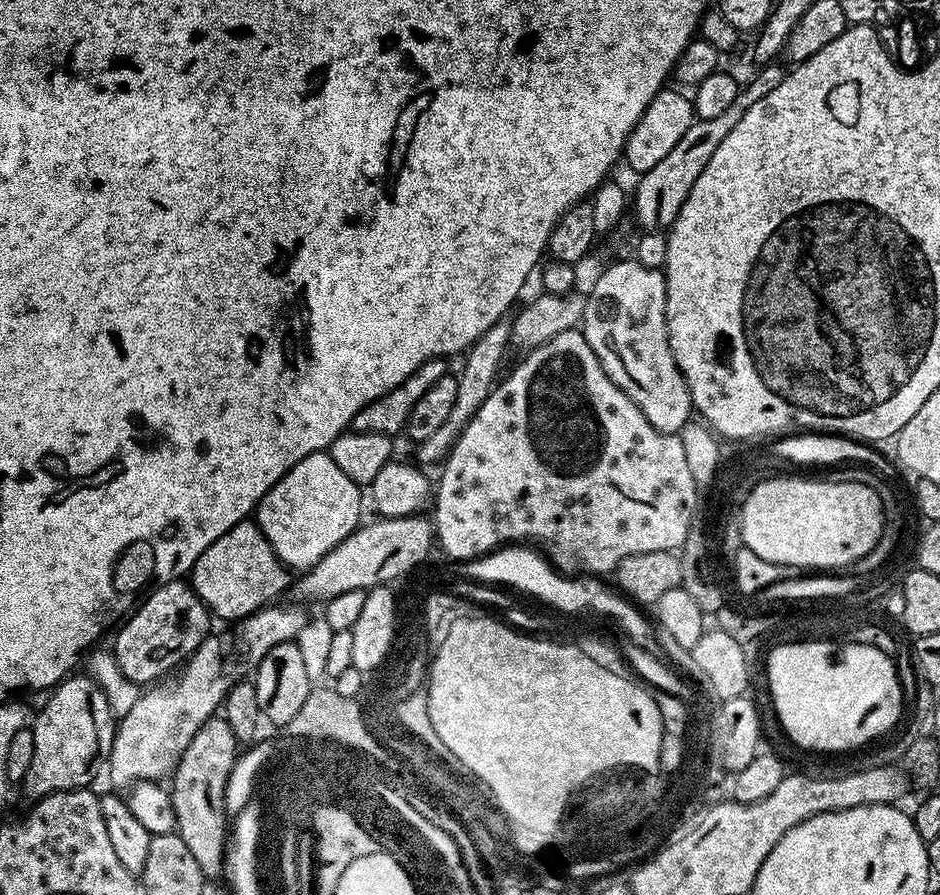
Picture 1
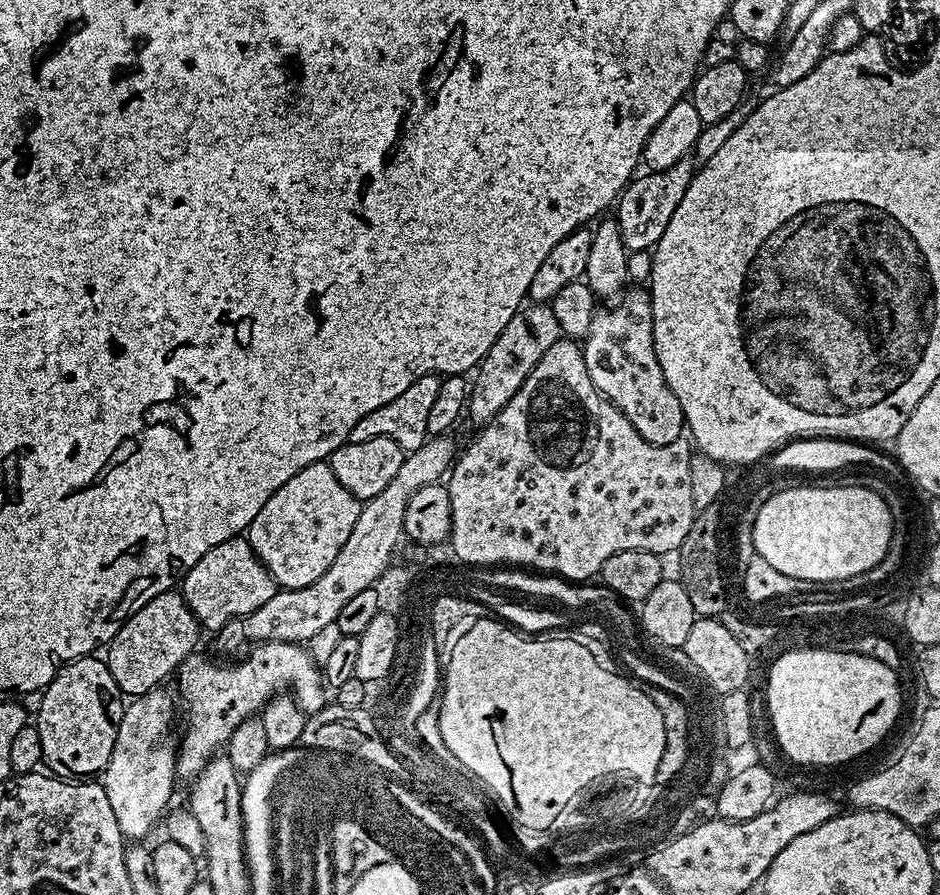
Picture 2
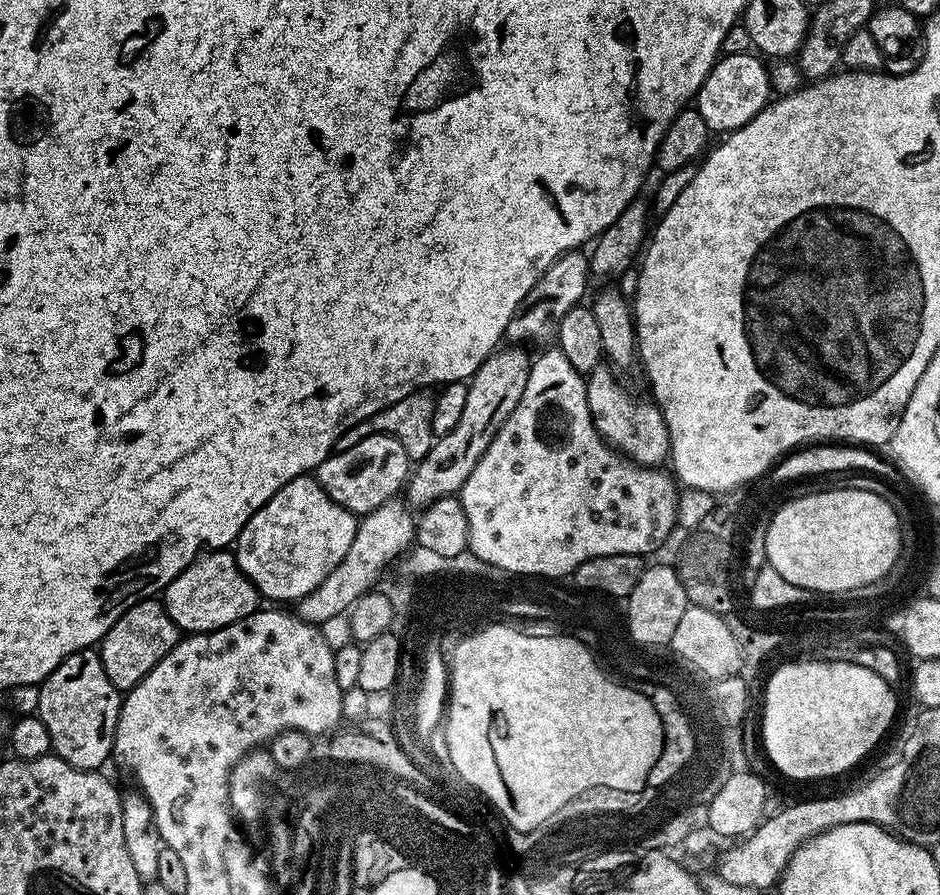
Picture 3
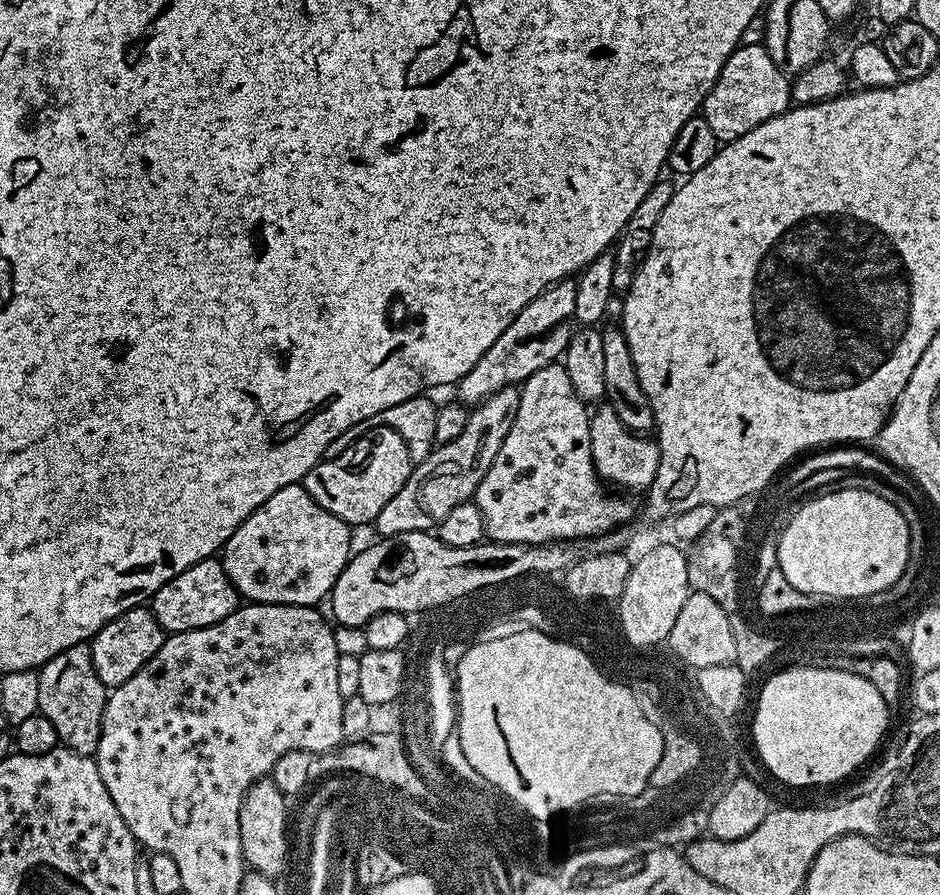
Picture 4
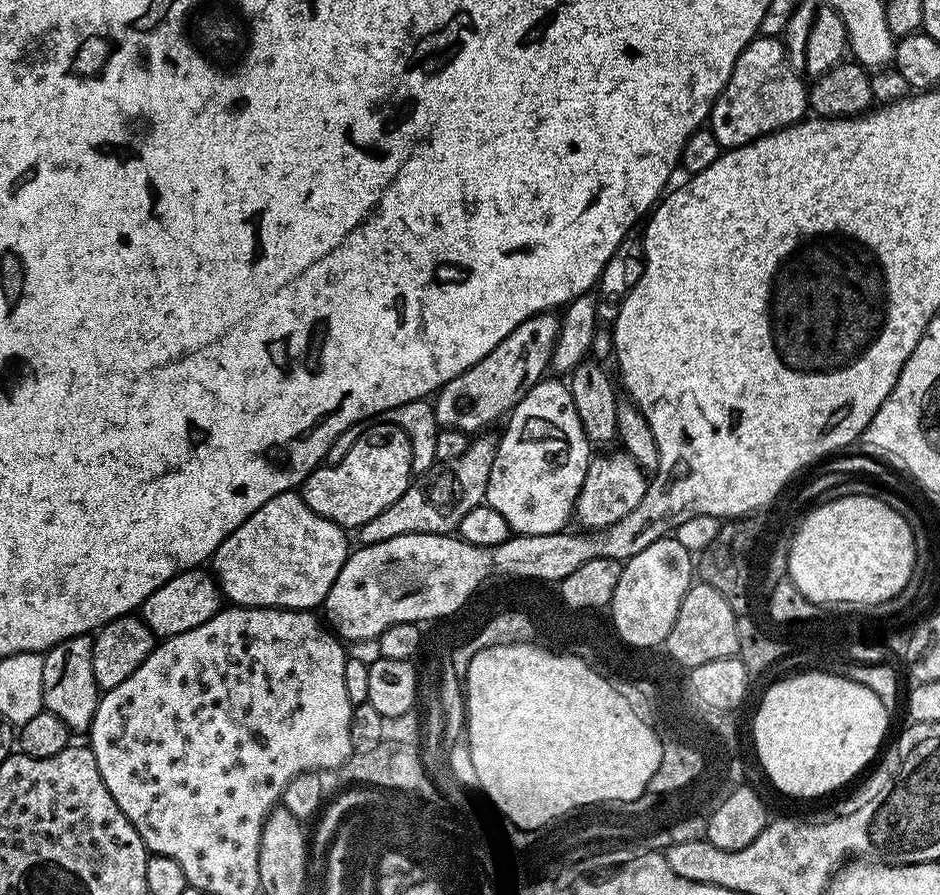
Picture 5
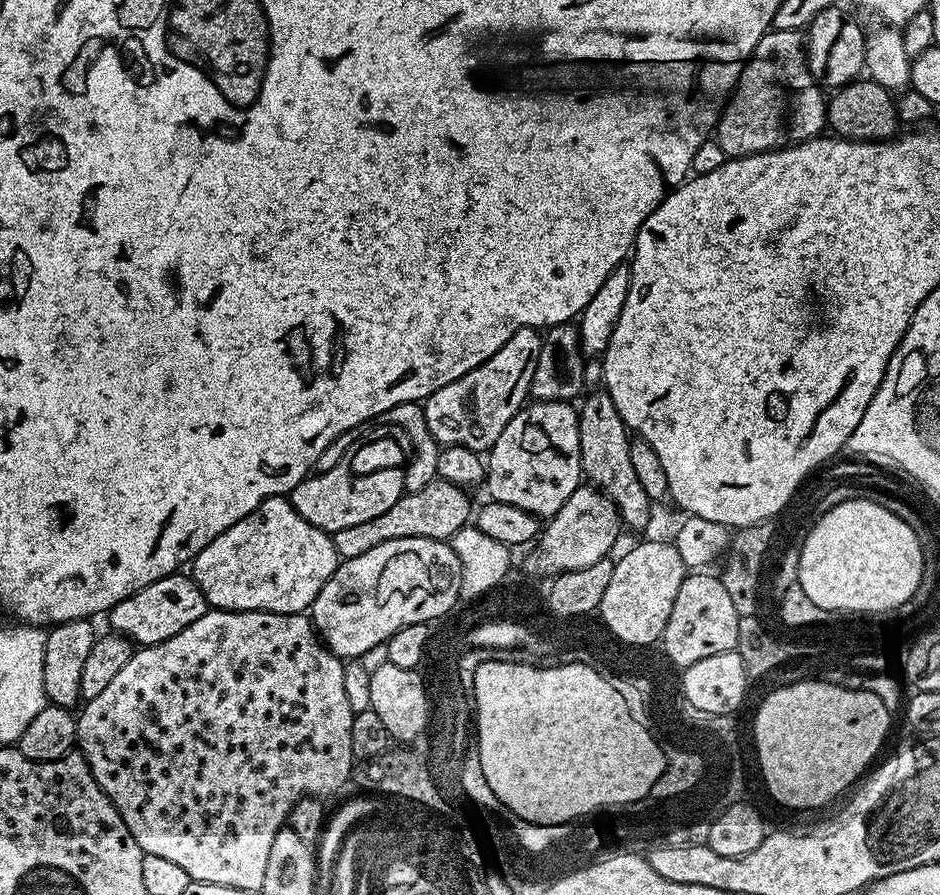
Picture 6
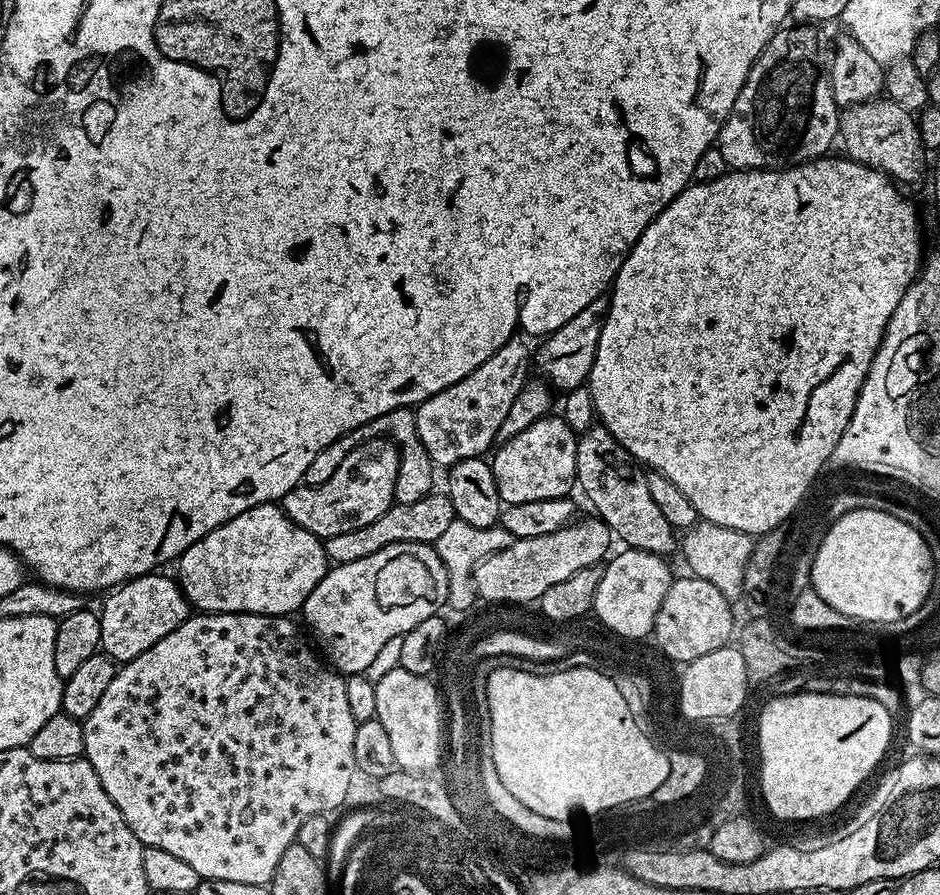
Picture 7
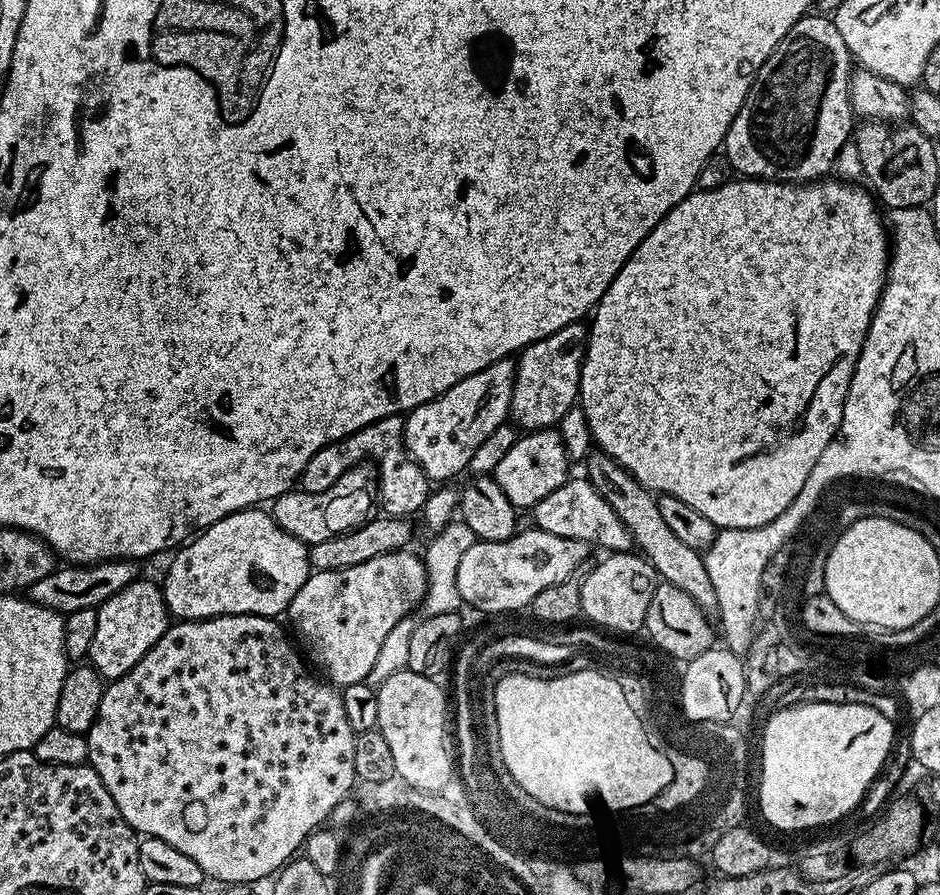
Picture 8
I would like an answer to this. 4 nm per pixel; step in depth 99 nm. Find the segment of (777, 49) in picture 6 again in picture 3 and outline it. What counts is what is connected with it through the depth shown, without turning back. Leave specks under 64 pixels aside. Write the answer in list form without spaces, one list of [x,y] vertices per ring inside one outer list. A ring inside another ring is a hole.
[[[751,51],[728,56],[724,54],[717,59],[710,74],[706,74],[702,86],[696,91],[694,106],[698,114],[702,114],[702,122],[706,122],[709,133],[727,134],[737,132],[755,118],[768,105],[773,92],[768,64],[759,55]]]

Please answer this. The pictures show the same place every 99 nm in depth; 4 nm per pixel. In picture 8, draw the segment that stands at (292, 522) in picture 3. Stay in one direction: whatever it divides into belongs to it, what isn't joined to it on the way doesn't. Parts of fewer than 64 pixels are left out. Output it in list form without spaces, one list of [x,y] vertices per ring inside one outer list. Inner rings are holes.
[[[260,506],[243,508],[203,529],[196,541],[185,543],[168,564],[168,573],[162,579],[164,601],[169,613],[177,621],[209,620],[211,616],[271,616],[287,613],[290,602],[310,575],[309,545],[286,534],[272,516]]]

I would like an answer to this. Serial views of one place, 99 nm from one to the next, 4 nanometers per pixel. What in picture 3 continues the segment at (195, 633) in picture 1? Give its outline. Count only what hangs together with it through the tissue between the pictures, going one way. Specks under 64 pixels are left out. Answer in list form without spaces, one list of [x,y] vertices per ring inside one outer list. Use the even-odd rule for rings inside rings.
[[[159,599],[139,600],[110,630],[103,636],[98,645],[98,651],[102,658],[102,666],[106,670],[106,678],[121,693],[127,694],[131,688],[138,686],[142,678],[149,672],[174,646],[182,639],[180,628],[166,614],[163,603]]]

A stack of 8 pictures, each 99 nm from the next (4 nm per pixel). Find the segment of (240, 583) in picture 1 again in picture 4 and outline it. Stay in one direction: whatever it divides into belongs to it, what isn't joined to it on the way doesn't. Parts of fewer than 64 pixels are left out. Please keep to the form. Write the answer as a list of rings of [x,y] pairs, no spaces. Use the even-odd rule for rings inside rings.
[[[209,558],[199,560],[194,566],[182,570],[182,574],[170,578],[166,586],[153,594],[150,607],[165,633],[171,634],[214,626],[222,622],[222,618],[234,614],[234,610],[240,607],[241,603],[242,597],[230,582],[223,563],[219,559]]]

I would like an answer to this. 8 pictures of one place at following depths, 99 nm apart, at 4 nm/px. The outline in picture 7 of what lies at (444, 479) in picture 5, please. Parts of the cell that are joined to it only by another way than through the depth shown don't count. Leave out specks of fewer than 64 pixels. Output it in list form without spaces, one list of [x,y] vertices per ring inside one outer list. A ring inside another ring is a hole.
[[[430,494],[413,504],[393,503],[392,507],[382,514],[382,518],[374,518],[370,526],[362,526],[358,530],[346,530],[346,534],[334,534],[324,541],[324,549],[333,565],[346,562],[358,562],[358,558],[370,558],[370,554],[378,554],[386,546],[394,542],[418,542],[435,545],[437,538],[446,531],[450,522],[456,519],[454,506],[447,495]]]

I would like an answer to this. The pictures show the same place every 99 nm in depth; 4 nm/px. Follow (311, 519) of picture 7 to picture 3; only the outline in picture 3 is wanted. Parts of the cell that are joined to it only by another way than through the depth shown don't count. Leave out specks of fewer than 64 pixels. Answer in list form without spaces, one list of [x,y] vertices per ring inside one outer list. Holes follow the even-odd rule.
[[[383,432],[362,438],[362,442],[350,446],[350,450],[333,451],[315,468],[314,475],[322,490],[326,490],[326,494],[330,494],[338,506],[363,518],[393,499],[399,493],[396,492],[399,488],[401,491],[405,487],[410,475],[410,461],[406,450],[402,450],[402,442]]]

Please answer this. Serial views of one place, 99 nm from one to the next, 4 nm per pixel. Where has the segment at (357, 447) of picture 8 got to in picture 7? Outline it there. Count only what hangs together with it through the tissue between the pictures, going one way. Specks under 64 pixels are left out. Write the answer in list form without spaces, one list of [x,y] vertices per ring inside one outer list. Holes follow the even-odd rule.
[[[412,408],[390,410],[370,422],[342,434],[342,438],[330,442],[330,446],[326,446],[326,450],[321,450],[319,454],[314,454],[314,462],[310,462],[310,466],[306,466],[303,483],[321,484],[326,482],[326,478],[331,478],[334,475],[334,470],[338,470],[338,466],[342,466],[342,458],[346,458],[346,454],[350,454],[350,450],[354,446],[358,446],[364,440],[371,440],[374,436],[383,436],[389,440],[395,440],[397,448],[400,449],[400,469],[396,479],[395,503],[413,504],[429,496],[433,491],[432,471],[434,471],[434,465],[426,446],[422,446],[422,442],[418,438],[416,413]]]

